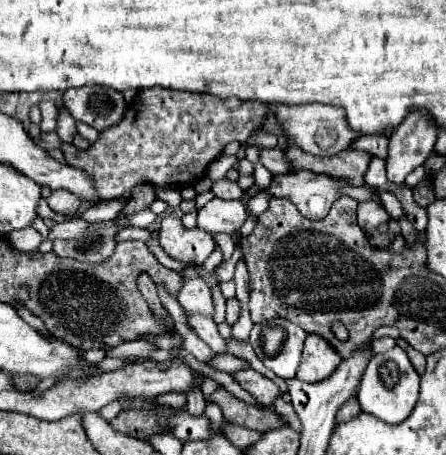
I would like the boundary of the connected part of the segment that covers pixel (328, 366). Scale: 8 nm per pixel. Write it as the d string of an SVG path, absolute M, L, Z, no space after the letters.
M312 333L312 335L308 335L308 339L304 343L302 363L298 367L296 377L306 383L318 383L318 381L330 377L340 361L342 361L342 357L336 355L334 347L324 337L318 337L316 333Z

